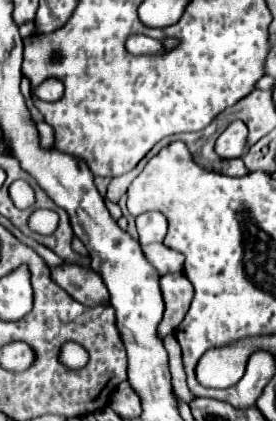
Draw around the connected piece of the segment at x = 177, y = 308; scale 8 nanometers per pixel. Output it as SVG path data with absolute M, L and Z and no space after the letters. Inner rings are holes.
M167 273L161 277L161 291L165 299L165 315L159 325L159 337L173 333L179 323L183 321L191 299L193 299L193 285L183 273Z

